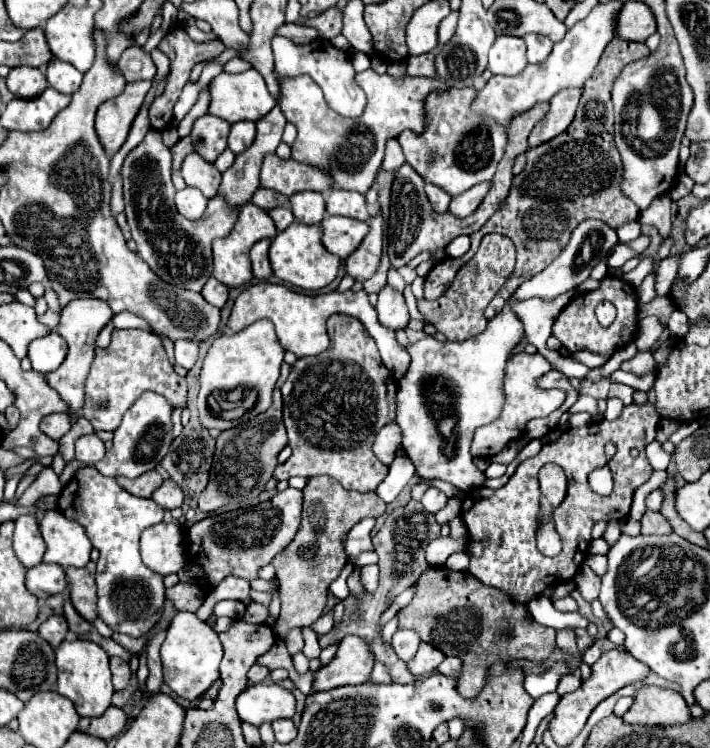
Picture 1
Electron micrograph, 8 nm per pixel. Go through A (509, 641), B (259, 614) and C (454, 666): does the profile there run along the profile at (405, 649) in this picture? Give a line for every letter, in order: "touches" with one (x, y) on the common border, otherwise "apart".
A: touches (413, 630)
B: apart
C: apart

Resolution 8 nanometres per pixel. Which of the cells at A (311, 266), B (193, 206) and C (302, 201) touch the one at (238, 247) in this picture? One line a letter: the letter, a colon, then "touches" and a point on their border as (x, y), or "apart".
A: touches (267, 254)
B: apart
C: apart

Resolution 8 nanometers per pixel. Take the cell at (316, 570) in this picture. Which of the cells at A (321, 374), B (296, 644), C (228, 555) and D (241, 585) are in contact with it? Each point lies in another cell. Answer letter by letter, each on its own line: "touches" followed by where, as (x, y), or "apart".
A: touches (342, 484)
B: touches (290, 629)
C: touches (298, 527)
D: apart

